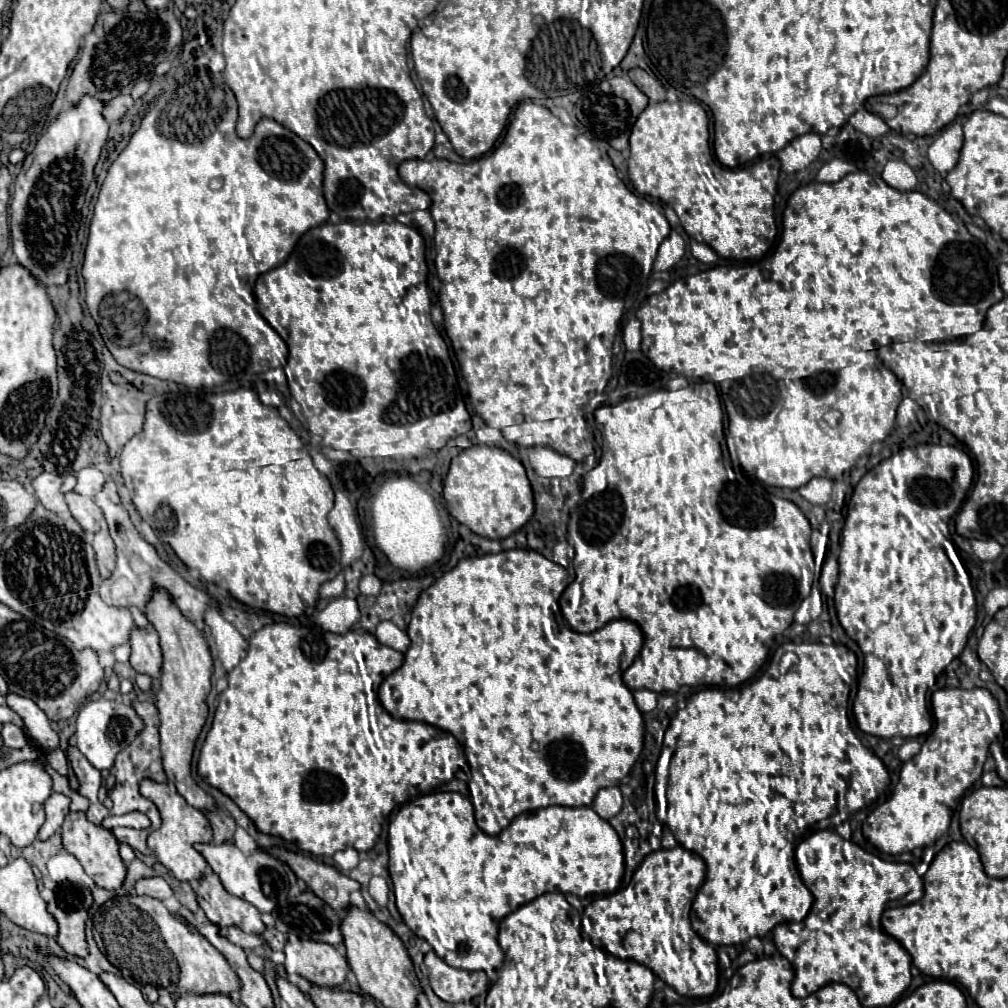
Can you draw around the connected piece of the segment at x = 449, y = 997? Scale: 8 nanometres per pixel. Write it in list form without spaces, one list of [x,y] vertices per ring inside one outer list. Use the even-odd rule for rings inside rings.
[[[432,950],[425,954],[425,966],[429,970],[429,984],[433,992],[445,1002],[463,1002],[467,996],[465,980],[469,972],[447,966]]]

